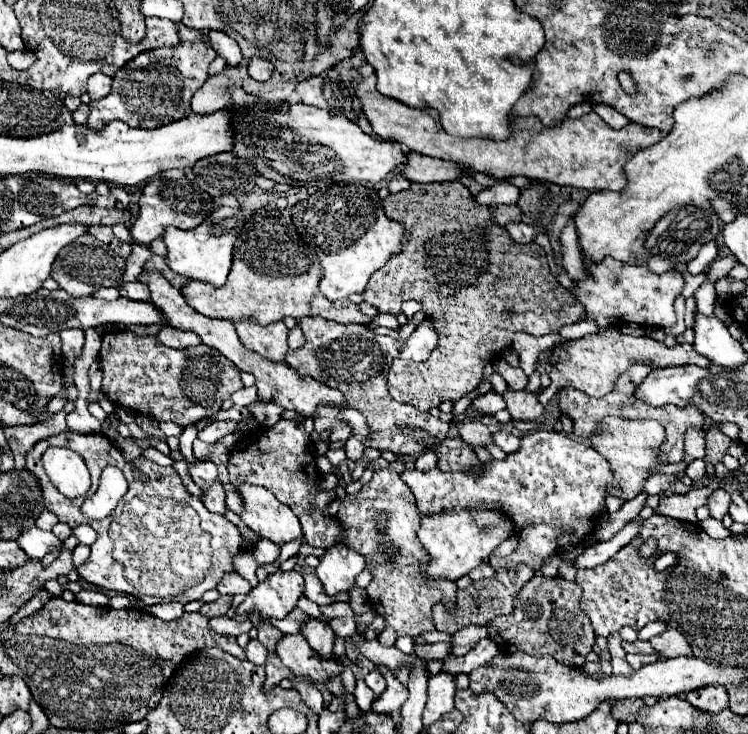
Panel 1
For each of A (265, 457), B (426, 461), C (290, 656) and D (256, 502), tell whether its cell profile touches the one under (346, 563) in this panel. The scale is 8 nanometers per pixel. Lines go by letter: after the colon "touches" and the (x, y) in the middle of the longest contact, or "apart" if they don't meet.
A: touches (333, 545)
B: apart
C: apart
D: apart

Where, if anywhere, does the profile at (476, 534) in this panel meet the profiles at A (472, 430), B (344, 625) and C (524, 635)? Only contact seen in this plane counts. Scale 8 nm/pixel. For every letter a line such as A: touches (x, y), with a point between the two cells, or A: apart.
A: apart
B: apart
C: apart

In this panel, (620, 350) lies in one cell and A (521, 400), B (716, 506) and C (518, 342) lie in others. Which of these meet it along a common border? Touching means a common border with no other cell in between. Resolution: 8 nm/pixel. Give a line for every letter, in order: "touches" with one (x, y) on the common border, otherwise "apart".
A: touches (540, 402)
B: apart
C: touches (539, 355)

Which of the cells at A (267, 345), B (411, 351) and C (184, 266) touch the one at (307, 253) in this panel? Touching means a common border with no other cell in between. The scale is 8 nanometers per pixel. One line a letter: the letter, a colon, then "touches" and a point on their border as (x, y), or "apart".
A: touches (256, 321)
B: touches (331, 320)
C: touches (232, 257)

